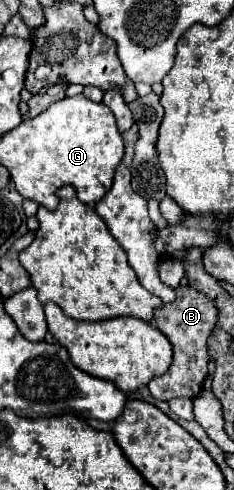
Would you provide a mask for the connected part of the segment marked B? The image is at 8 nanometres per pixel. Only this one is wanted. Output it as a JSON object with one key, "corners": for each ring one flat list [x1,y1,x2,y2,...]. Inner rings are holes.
{"corners":[[190,285,176,287,176,299,170,305,162,305,154,311,154,325,170,339,174,347,174,361,168,373,154,377,148,383,148,389,154,399,170,401,174,397,198,397,202,393,204,377,208,375,208,353,206,353,206,339,212,333,218,315,216,305,204,293,190,289]]}

